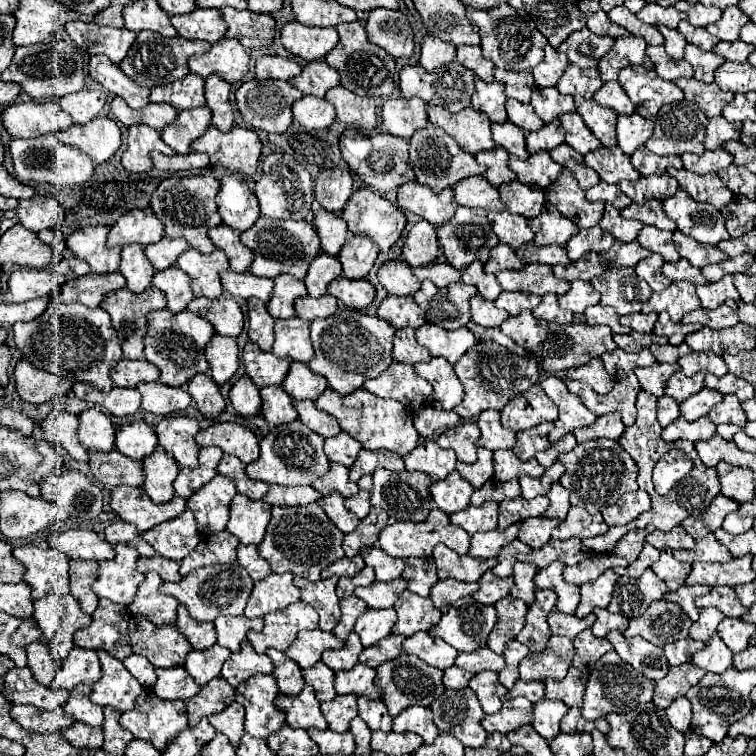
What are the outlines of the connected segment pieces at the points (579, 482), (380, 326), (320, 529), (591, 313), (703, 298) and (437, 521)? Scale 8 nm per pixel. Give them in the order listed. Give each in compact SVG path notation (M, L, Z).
M594 439L588 443L580 443L570 453L560 455L558 461L566 467L560 483L570 491L570 503L588 509L590 513L598 513L604 507L614 505L622 493L638 489L638 465L618 441Z
M340 307L334 315L312 321L310 337L314 347L314 359L308 363L308 367L314 373L324 375L328 379L328 387L338 391L340 395L354 393L362 387L366 379L378 377L392 365L394 333L396 329L376 315L366 315Z
M316 503L300 507L272 507L272 519L266 529L266 537L260 543L260 555L270 563L274 573L294 573L318 581L322 569L344 557L340 529L332 525L328 515Z
M596 305L596 307L588 307L584 311L584 315L586 315L586 323L588 325L608 325L614 333L628 333L630 331L626 325L620 325L618 315L616 315L614 309Z
M724 275L716 283L698 285L696 293L698 293L700 303L702 303L704 309L716 309L718 305L722 305L728 299L740 299L740 295L738 295L738 291L732 283L732 275Z
M432 509L432 513L428 515L426 521L422 521L422 523L412 523L412 521L392 523L380 533L380 539L378 539L378 547L380 549L384 549L392 557L402 557L402 559L408 559L408 557L430 557L436 543L444 543L450 549L454 549L456 553L464 555L470 549L470 535L464 529L460 529L458 525L452 525L450 517L444 511Z

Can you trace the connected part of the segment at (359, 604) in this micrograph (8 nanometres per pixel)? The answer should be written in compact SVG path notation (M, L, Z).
M346 597L340 601L340 611L342 611L342 617L340 617L340 623L334 627L334 635L340 637L340 639L346 639L348 633L354 629L354 623L358 619L358 615L362 615L364 611L368 609L368 605L364 601L360 601L358 597Z

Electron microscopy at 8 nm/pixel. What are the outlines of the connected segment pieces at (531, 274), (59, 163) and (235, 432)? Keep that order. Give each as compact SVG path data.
M532 263L520 271L500 271L496 279L504 291L524 291L524 293L556 293L564 295L570 289L570 283L564 279L556 279L550 265Z
M56 133L42 135L36 139L12 139L10 155L14 161L16 177L22 183L54 183L54 185L80 185L92 177L94 163L92 157L80 153L74 145L68 145L58 139Z
M216 423L216 425L196 433L194 441L200 447L216 445L224 453L238 457L246 465L260 457L260 447L258 447L256 435L238 423Z

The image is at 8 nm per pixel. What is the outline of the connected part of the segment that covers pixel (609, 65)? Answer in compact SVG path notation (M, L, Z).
M634 35L618 37L614 47L598 63L602 81L618 79L620 69L628 65L644 65L650 69L652 61L646 57L644 51L646 51L646 41L642 37L634 37Z

